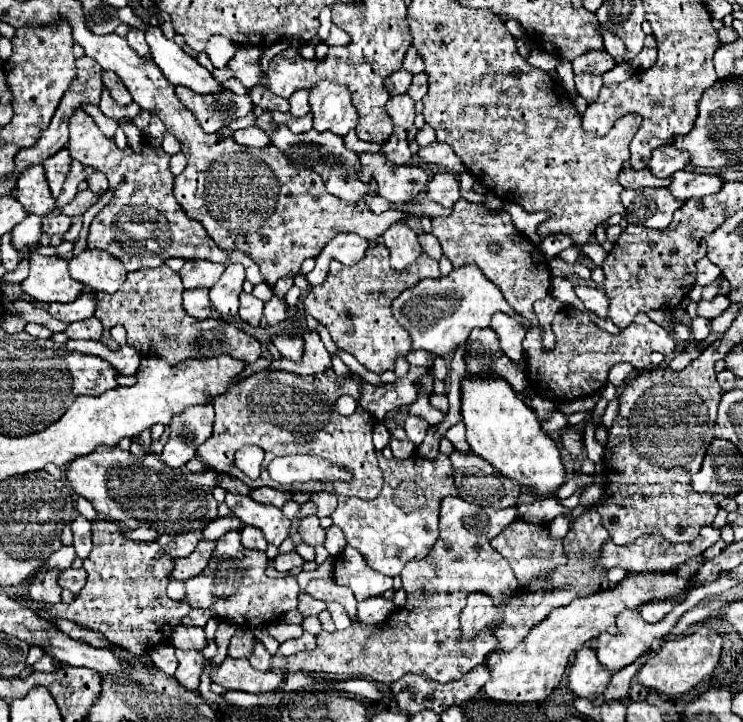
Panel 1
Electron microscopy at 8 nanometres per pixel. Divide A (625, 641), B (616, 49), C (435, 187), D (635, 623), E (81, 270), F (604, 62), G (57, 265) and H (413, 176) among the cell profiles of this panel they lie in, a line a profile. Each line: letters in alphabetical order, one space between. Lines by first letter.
A D
B
C
E
F
G
H

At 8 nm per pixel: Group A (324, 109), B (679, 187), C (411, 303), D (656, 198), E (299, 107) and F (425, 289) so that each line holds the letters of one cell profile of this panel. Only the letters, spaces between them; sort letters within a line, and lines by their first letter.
A
B
C F
D
E

